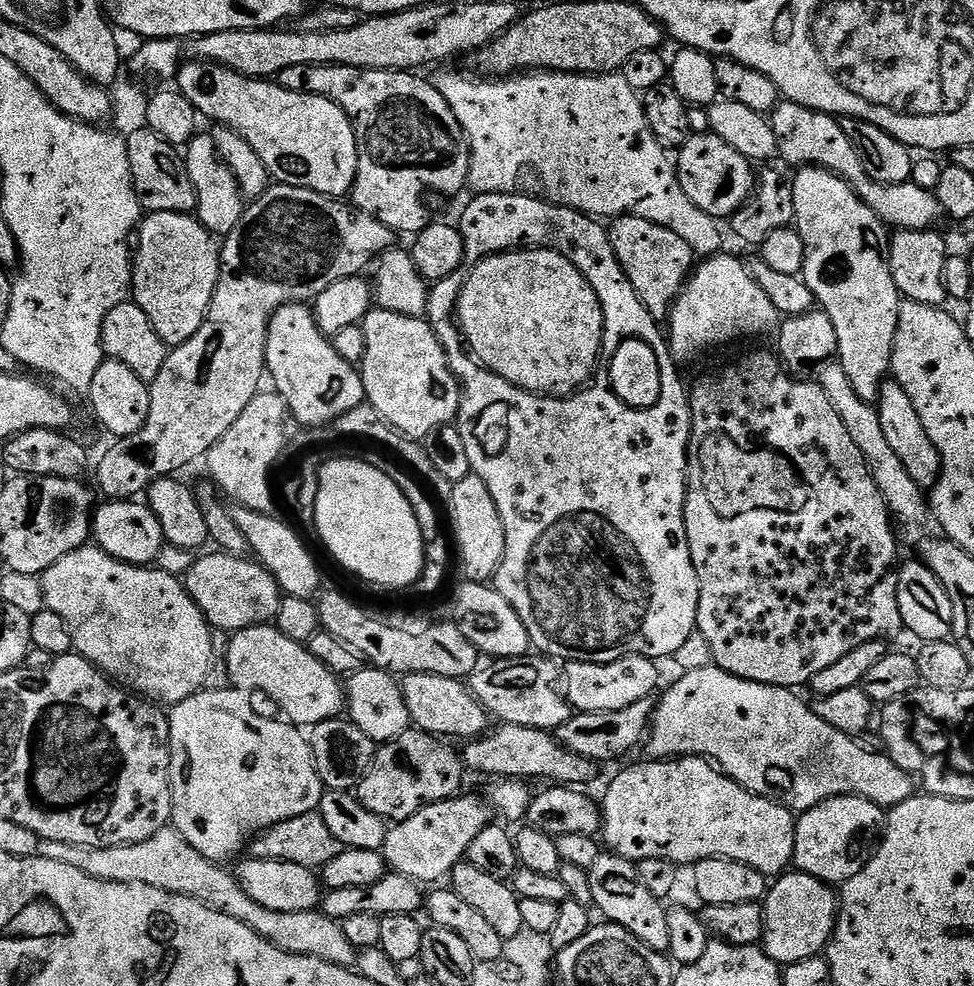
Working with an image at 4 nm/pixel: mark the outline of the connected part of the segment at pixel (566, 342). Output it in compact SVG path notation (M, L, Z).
M522 248L510 252L498 252L479 260L468 272L466 282L462 286L462 294L458 298L456 307L456 318L463 343L470 349L471 355L506 382L519 388L525 388L528 392L535 392L541 396L563 398L572 395L573 392L580 391L597 375L597 373L595 374L596 363L602 360L604 347L604 307L598 294L594 294L594 286L590 286L590 282L576 269L574 262L567 260L555 248Z

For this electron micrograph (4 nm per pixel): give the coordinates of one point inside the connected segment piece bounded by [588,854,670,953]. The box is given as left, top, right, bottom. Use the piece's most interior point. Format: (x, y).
(617, 892)

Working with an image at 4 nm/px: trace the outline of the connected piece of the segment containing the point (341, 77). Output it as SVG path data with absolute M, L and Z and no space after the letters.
M315 64L314 66L289 66L282 70L278 82L283 88L295 92L313 92L332 100L350 118L358 146L358 170L356 181L352 183L351 203L360 212L378 218L393 233L420 232L430 223L428 208L424 205L427 192L441 192L444 196L456 196L468 188L470 158L472 151L468 139L464 137L454 110L438 94L431 79L423 80L423 75L408 70L391 68L355 68L337 64Z

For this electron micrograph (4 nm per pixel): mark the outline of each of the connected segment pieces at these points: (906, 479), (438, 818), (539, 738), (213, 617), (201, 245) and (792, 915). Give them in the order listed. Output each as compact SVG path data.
M833 358L815 365L814 379L822 386L826 398L830 398L834 410L838 410L838 418L842 418L842 422L846 426L850 438L854 438L858 450L862 450L868 468L872 471L874 482L878 482L878 490L882 490L882 498L886 498L888 511L897 521L905 520L908 524L920 524L924 519L929 519L930 504L926 499L925 489L920 488L918 482L914 482L914 478L910 478L910 474L906 474L906 466L902 466L898 454L894 454L894 449L884 435L882 422L878 422L875 407L862 398L858 398L858 390L854 390L854 386L850 386L850 378L846 378L846 370L842 370L839 359Z
M457 794L450 800L427 804L422 810L418 810L410 818L393 823L388 830L388 837L383 846L384 861L388 863L391 871L397 872L419 882L421 885L429 886L435 880L440 880L449 875L457 864L461 863L468 855L470 842L478 838L483 828L493 823L494 812L487 799L479 800L476 796L464 796Z
M497 723L483 736L467 741L463 745L462 755L465 765L471 771L473 768L476 772L485 772L488 776L496 776L492 778L511 778L525 782L548 780L544 782L555 782L560 786L584 786L587 780L595 778L596 768L598 768L597 761L588 760L587 757L580 756L562 747L551 731L542 728L531 728L530 726L514 726L513 724Z
M212 550L201 560L200 557L193 559L192 567L186 573L186 587L213 629L229 634L275 621L282 599L281 588L263 564L219 550Z
M149 212L141 219L134 240L130 296L142 314L150 318L150 326L154 326L158 338L162 338L169 349L194 338L202 322L208 319L208 307L220 277L220 250L217 237L207 232L195 215L186 212Z
M789 870L769 887L762 901L764 909L764 938L762 947L778 965L793 964L802 958L821 955L836 931L838 896L833 885L818 878Z

